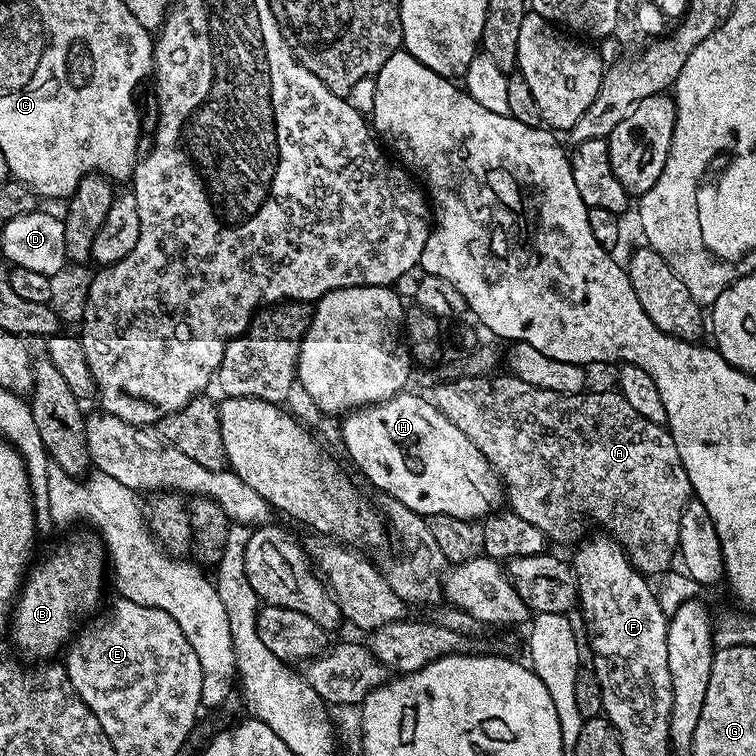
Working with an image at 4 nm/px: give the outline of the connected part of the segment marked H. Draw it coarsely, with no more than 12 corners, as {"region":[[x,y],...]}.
{"region":[[412,390],[343,417],[356,468],[425,518],[487,518],[490,462]]}

